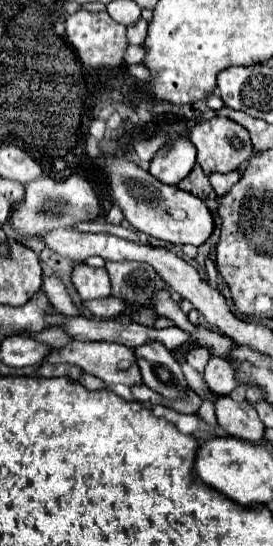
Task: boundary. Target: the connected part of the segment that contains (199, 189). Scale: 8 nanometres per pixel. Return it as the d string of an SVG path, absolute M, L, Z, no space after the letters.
M195 166L195 168L191 170L191 174L189 174L183 182L177 184L177 188L195 194L195 196L201 198L201 200L217 198L215 190L213 190L213 186L211 186L211 182L209 182L209 178L205 176L205 172L203 172L199 166Z

